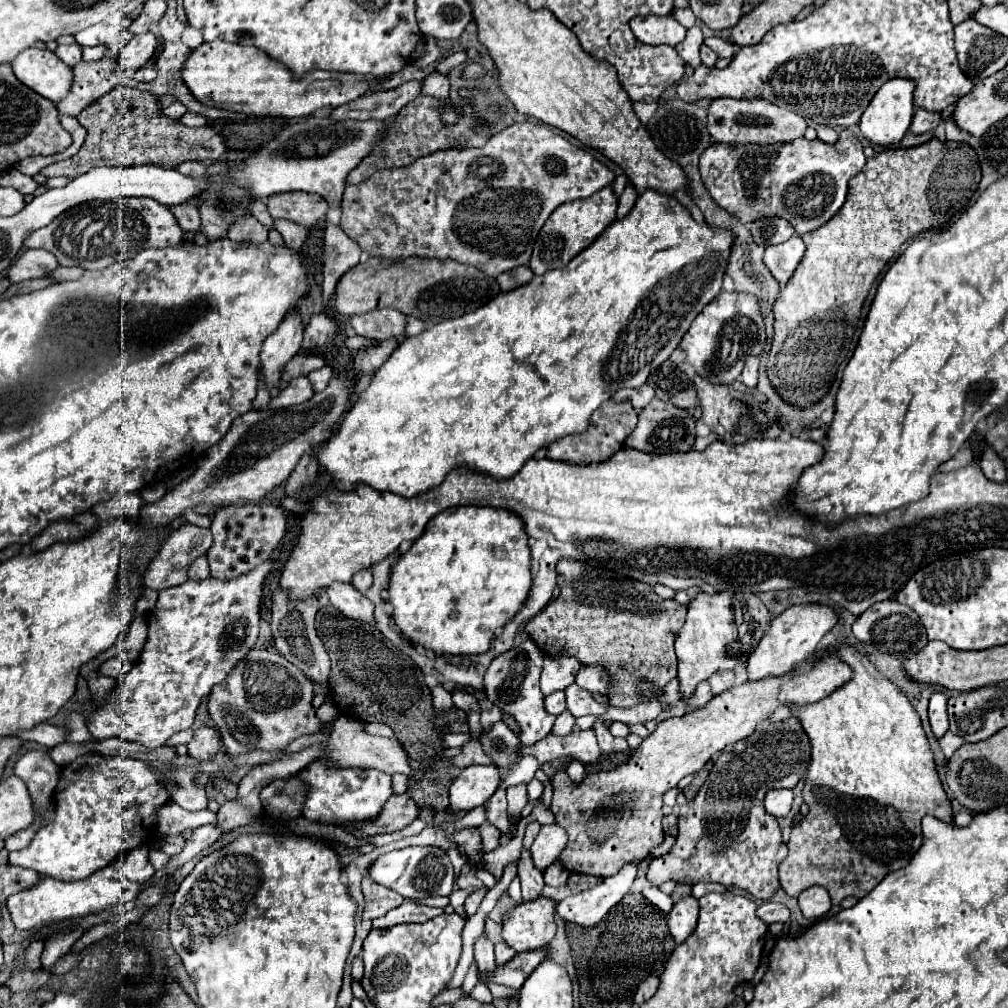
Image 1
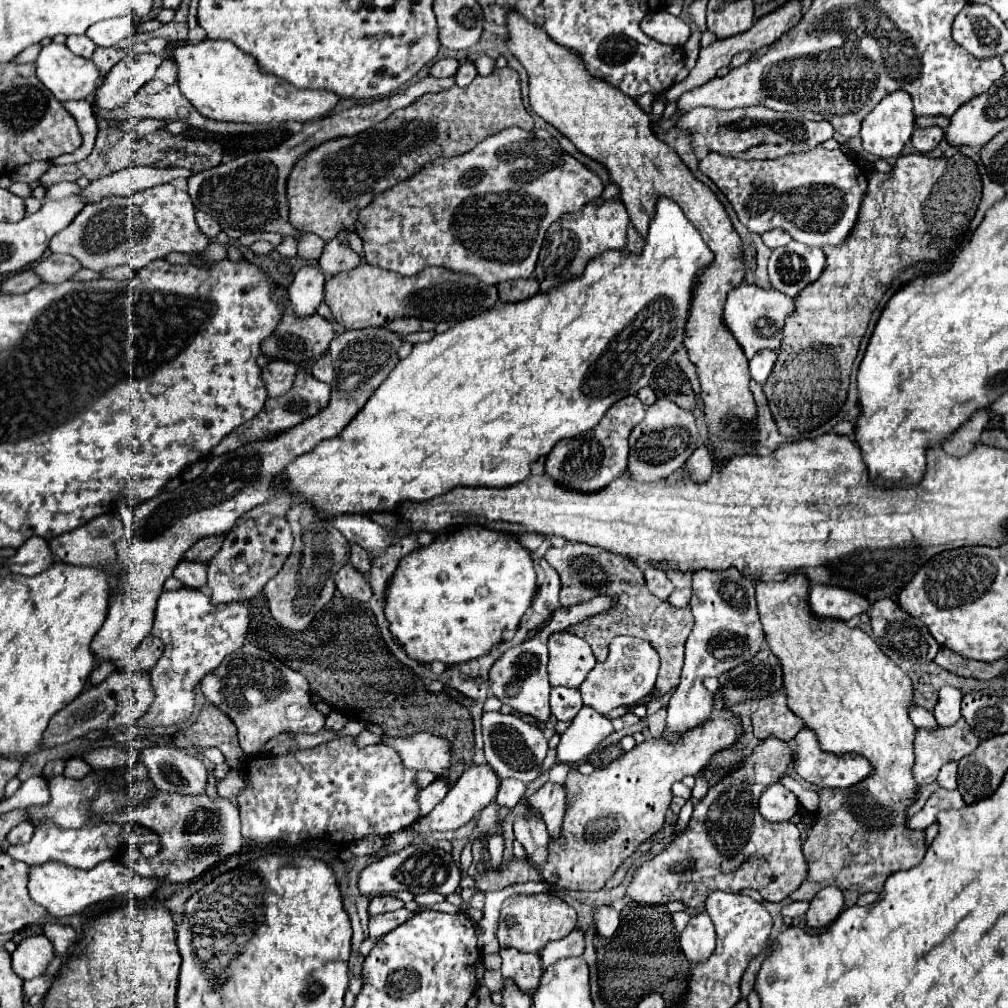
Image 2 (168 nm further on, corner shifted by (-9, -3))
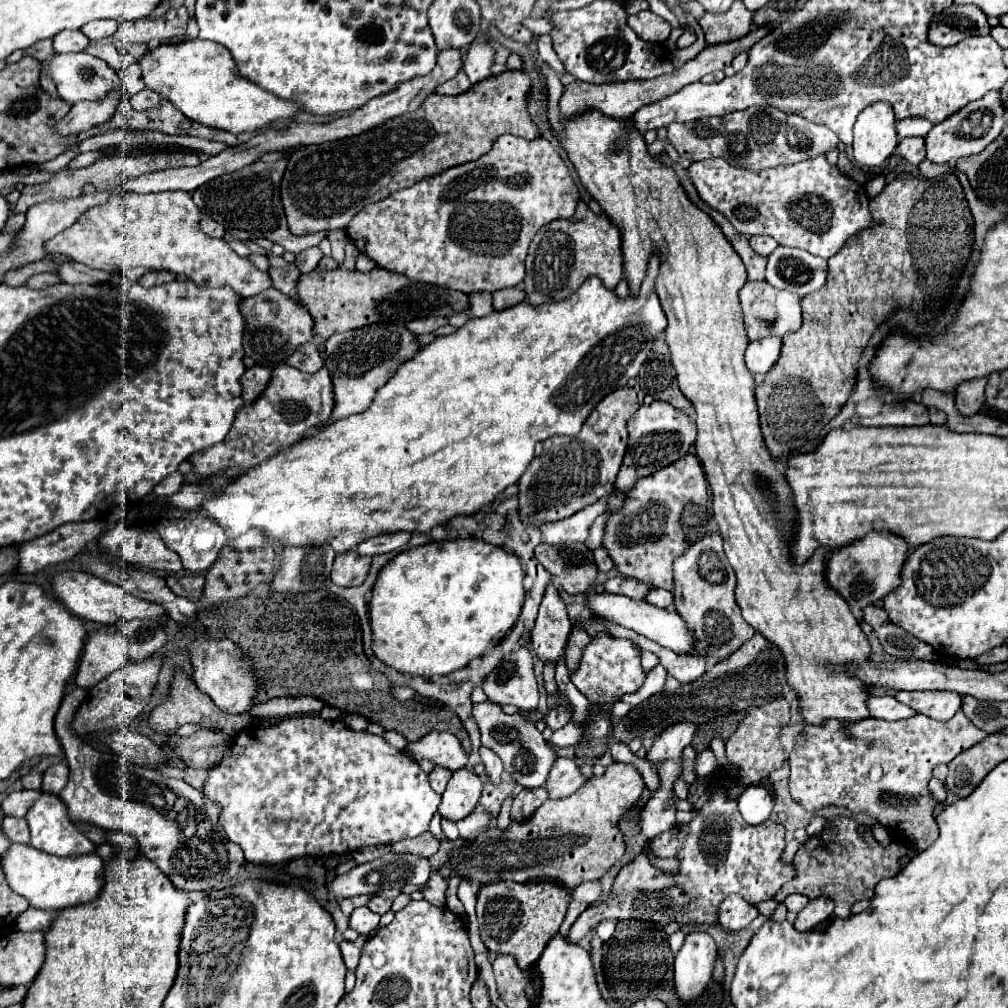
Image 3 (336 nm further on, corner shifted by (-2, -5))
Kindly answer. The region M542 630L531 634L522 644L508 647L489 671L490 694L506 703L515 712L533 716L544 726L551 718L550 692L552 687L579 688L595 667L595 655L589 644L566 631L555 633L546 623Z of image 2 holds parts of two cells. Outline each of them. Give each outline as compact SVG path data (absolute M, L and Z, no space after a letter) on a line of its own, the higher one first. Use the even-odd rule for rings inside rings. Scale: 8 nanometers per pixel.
M546 623L542 630L531 634L522 644L508 647L489 671L490 694L495 696L501 703L506 703L515 712L527 716L533 716L536 721L544 726L551 718L550 692L552 686L548 680L549 652L547 643L555 630L549 628Z
M560 631L551 635L547 646L550 685L578 689L596 664L589 644L579 636Z

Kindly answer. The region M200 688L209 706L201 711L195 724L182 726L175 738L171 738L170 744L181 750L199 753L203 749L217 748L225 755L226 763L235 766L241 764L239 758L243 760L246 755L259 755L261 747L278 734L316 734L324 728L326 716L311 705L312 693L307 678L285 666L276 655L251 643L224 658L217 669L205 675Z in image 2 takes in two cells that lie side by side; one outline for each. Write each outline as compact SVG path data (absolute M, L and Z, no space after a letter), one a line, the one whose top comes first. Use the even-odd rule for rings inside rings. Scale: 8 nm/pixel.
M251 643L223 659L217 669L200 682L209 705L235 723L244 755L259 755L261 747L278 734L316 734L323 729L326 716L311 705L307 678L285 666L276 655Z
M213 705L204 708L197 722L191 726L182 726L171 745L181 750L199 753L203 749L217 748L225 755L226 763L239 765L239 758L245 758L238 740L235 723L231 722L223 711Z

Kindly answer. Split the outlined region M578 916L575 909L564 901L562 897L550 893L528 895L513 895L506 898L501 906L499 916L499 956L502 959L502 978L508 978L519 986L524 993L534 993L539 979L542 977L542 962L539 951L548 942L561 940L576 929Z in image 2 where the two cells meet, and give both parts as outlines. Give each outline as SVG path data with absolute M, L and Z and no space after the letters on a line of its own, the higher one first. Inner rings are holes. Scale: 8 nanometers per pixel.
M550 893L513 895L501 906L497 939L500 949L515 948L525 953L538 953L548 942L561 940L576 929L578 916L575 909L562 897Z
M502 948L502 978L508 978L519 986L524 993L534 993L542 977L542 962L539 953L525 953L515 948Z

